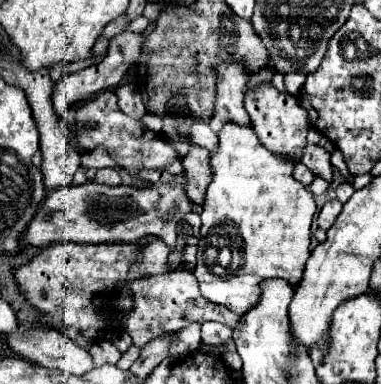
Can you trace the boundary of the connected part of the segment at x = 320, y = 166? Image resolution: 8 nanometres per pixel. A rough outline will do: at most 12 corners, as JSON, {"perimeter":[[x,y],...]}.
{"perimeter":[[318,145],[304,149],[302,163],[332,183],[330,153]]}

